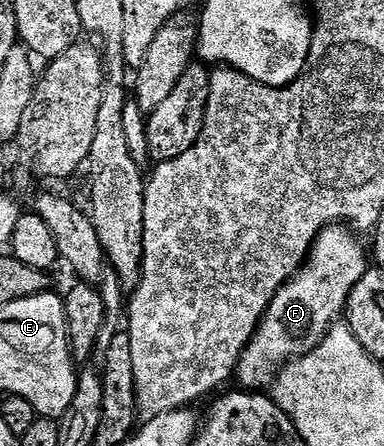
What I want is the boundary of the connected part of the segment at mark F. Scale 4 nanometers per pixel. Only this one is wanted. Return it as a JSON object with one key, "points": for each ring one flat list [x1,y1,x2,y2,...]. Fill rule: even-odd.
{"points":[[329,224,310,247,310,254,298,273,278,291,258,329,242,352,236,369,236,380,246,390,266,390,275,376,292,360,308,355,330,332,346,311,346,303,360,278,368,270,368,248,361,244,353,227]]}

